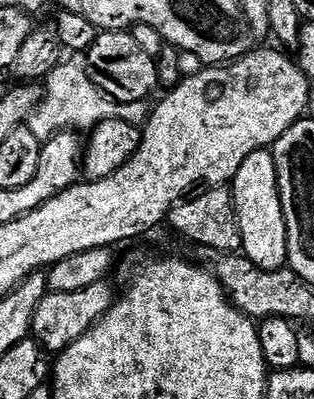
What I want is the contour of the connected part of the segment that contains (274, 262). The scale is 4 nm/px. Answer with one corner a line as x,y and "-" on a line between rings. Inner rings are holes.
261,148
244,158
232,181
232,195
242,239
241,255
264,270
287,267
288,230
284,222
284,206
280,202
276,162
270,148

